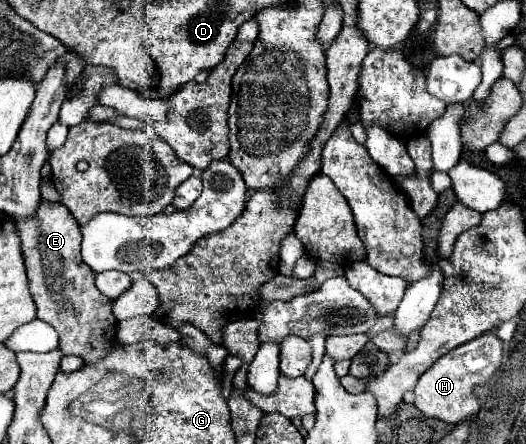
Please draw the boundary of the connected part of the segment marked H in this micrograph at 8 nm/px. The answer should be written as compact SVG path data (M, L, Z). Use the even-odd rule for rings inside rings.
M484 332L482 336L450 350L434 366L430 366L414 388L414 406L428 418L438 418L448 424L458 424L468 416L478 414L478 398L474 394L476 386L484 386L492 374L500 368L502 342L494 332Z

